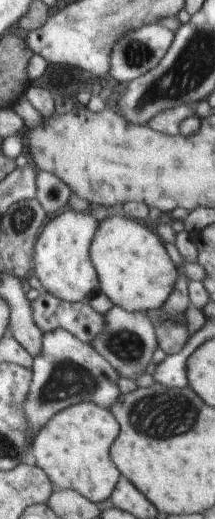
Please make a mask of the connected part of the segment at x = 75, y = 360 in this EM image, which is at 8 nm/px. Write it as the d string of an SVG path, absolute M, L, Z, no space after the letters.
M58 327L52 331L43 332L41 345L41 352L33 357L31 369L33 378L31 379L30 391L25 403L25 412L29 423L29 442L31 445L35 435L42 429L43 425L46 425L46 422L52 419L53 415L56 415L64 408L80 402L94 402L99 406L110 409L111 405L118 401L118 397L120 397L119 388L117 387L120 375L91 344L80 341L69 331Z

